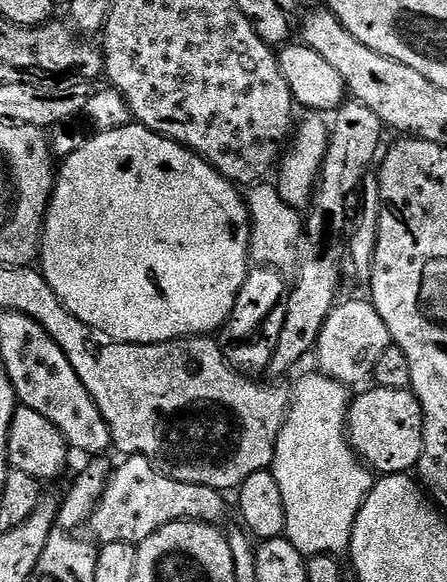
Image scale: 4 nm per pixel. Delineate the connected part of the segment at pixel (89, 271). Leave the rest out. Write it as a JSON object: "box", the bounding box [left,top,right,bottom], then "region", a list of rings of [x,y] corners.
{"box":[40,122,251,344],"region":[[[131,122],[123,128],[91,137],[61,161],[56,172],[54,193],[50,196],[50,205],[46,207],[46,219],[42,222],[40,271],[48,286],[52,286],[56,298],[60,298],[65,308],[76,314],[76,318],[80,318],[80,322],[89,328],[100,330],[108,338],[125,344],[159,344],[179,340],[182,336],[217,333],[232,314],[232,306],[236,306],[236,294],[240,294],[240,286],[244,286],[244,278],[251,267],[250,211],[246,209],[243,193],[221,176],[207,160],[182,144],[156,134],[142,124]]]}

